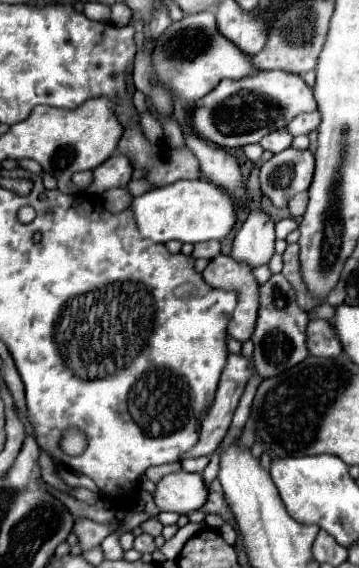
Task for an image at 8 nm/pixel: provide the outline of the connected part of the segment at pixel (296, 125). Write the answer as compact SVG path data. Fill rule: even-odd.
M318 109L314 113L300 113L298 117L294 117L294 121L290 121L288 131L294 135L302 135L302 133L308 135L310 131L314 131L320 125L320 121L322 121L322 117L320 117Z

